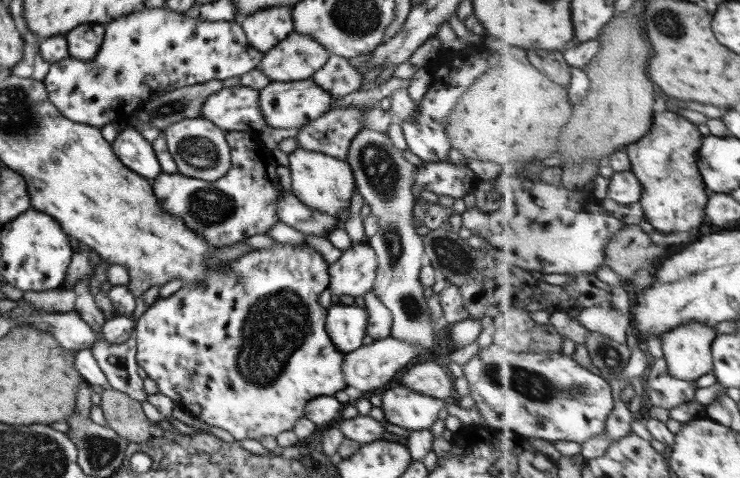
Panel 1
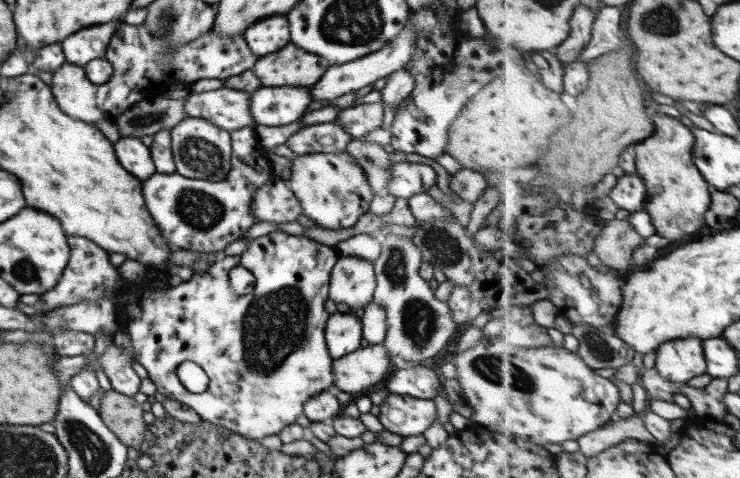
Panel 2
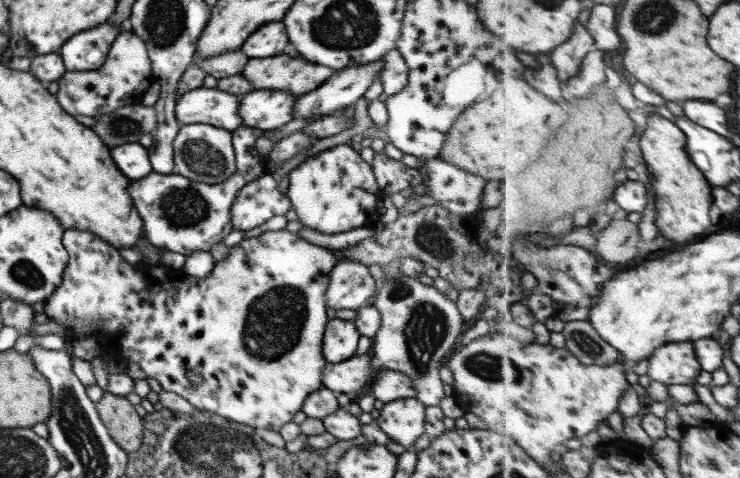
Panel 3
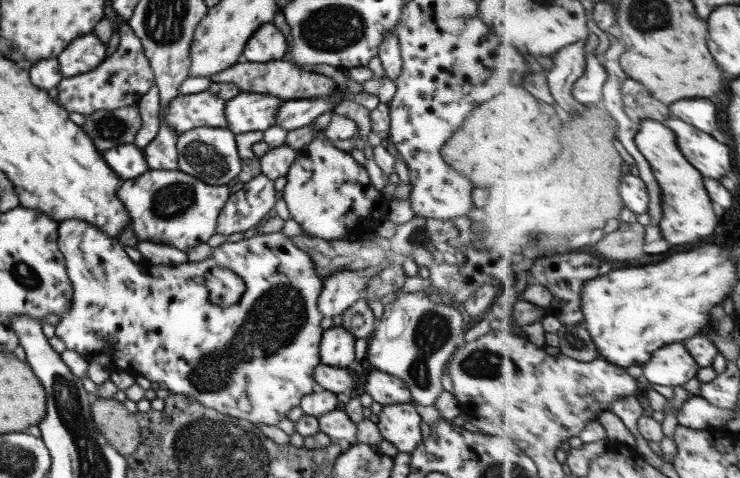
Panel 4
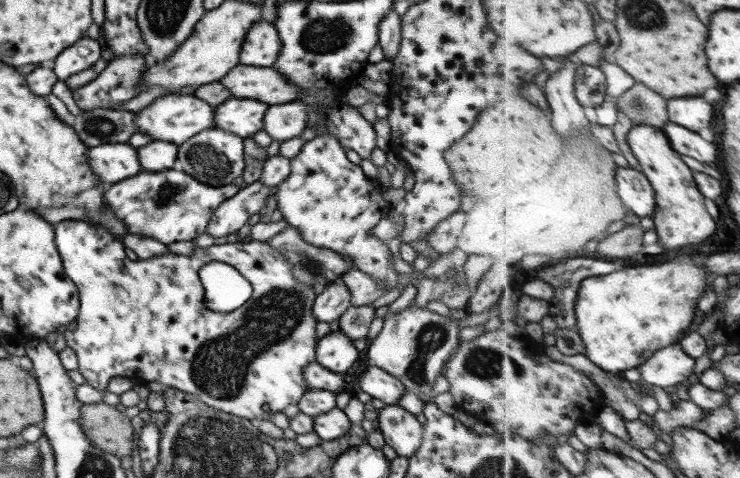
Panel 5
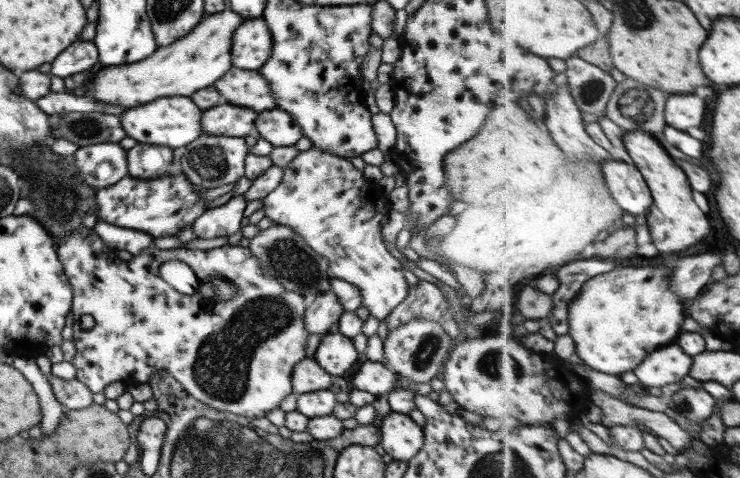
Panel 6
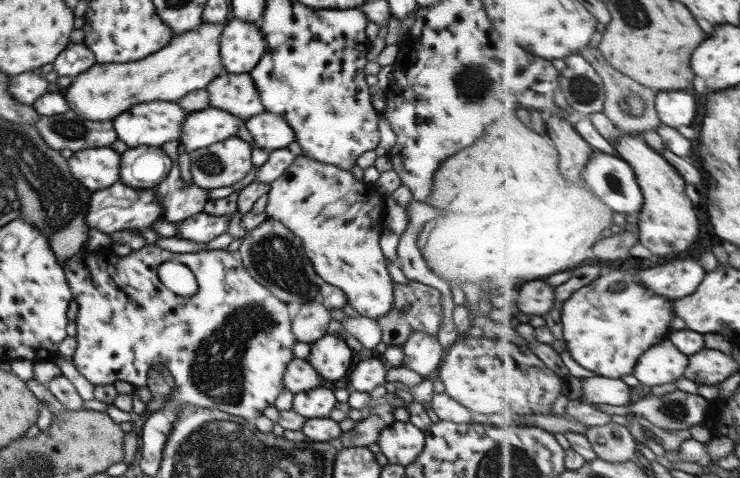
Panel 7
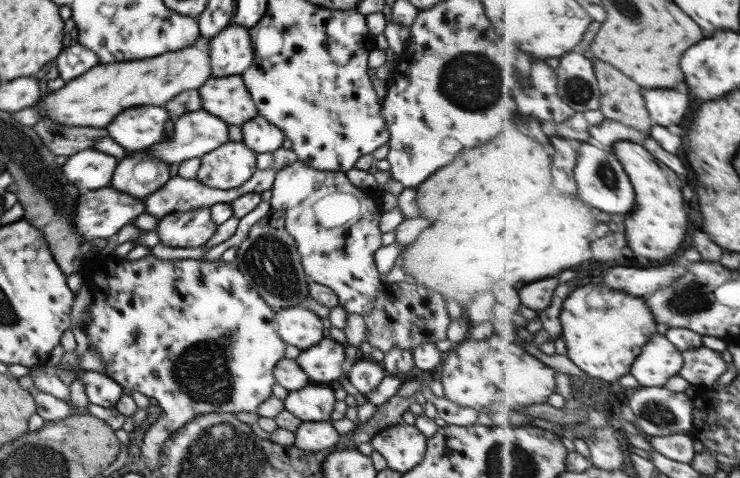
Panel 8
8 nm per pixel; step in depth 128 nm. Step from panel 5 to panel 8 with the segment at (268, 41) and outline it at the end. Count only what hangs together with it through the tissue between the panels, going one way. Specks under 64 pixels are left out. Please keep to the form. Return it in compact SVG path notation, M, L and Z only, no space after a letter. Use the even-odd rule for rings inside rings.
M227 25L209 39L211 77L240 75L253 60L253 46L248 29Z

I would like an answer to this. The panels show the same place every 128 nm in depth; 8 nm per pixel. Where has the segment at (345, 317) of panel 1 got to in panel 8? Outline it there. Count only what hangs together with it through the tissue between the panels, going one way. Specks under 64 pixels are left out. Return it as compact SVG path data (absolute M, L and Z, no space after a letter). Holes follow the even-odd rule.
M333 336L323 337L315 346L302 349L295 362L310 382L324 384L344 376L341 369L343 358L343 344L338 336Z

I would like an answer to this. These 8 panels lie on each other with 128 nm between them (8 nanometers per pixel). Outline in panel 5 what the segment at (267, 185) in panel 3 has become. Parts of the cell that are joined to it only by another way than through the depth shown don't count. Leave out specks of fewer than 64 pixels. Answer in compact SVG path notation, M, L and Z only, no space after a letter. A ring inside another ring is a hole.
M258 181L241 186L234 196L227 198L213 210L204 233L213 238L234 237L237 231L246 224L249 216L261 209L268 197L269 189Z

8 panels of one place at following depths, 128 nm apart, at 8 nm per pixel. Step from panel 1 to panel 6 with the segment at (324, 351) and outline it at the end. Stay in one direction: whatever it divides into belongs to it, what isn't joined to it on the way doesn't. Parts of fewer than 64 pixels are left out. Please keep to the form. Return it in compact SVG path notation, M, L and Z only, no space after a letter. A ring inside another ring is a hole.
M81 226L57 243L55 249L72 290L74 355L70 363L75 368L75 379L92 393L101 393L105 386L117 381L147 383L157 371L165 370L195 400L217 410L256 419L279 407L281 400L293 392L293 365L305 357L305 340L309 334L303 326L304 299L295 290L285 292L275 278L265 276L244 242L208 250L180 247L161 250L151 244L125 261L117 257L113 248L105 246L93 230ZM169 260L183 262L193 270L199 280L195 294L179 294L161 280L159 266ZM213 276L237 286L230 300L216 300L211 285ZM83 314L93 318L93 327L83 329L79 325Z

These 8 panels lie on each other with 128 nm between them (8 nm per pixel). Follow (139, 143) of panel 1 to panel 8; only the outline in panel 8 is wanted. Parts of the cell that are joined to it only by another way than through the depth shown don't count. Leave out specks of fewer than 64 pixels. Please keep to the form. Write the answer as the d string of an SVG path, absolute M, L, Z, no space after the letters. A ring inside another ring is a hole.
M89 148L69 155L60 170L67 184L80 191L93 191L108 186L115 167L113 156Z

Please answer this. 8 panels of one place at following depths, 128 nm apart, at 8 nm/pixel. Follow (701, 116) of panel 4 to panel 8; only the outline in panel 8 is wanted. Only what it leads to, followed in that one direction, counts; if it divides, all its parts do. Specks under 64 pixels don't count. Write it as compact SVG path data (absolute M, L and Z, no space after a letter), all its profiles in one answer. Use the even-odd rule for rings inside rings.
M649 89L645 100L655 125L679 124L689 110L689 96L677 90Z

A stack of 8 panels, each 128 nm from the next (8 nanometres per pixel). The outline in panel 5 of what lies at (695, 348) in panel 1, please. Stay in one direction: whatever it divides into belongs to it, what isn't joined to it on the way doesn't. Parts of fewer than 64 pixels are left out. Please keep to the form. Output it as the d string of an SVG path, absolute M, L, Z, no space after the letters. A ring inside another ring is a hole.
M680 343L672 344L652 354L649 362L637 368L641 380L663 389L676 387L686 382L695 370L695 358L684 350Z

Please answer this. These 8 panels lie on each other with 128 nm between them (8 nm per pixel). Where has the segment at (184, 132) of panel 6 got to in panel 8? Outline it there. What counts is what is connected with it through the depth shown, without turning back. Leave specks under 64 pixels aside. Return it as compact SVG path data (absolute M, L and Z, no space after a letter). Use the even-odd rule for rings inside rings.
M141 105L137 108L129 108L129 110L123 110L121 114L117 114L109 124L107 124L107 134L114 140L121 148L124 148L125 152L131 150L146 149L152 144L155 144L163 139L164 131L163 125L165 121L169 119L169 114L165 112L165 108L155 105Z

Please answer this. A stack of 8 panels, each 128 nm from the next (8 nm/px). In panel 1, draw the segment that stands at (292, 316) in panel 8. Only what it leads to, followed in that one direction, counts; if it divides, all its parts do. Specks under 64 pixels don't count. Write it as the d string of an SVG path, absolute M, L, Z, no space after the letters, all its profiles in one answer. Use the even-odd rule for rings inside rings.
M353 244L329 266L329 286L336 297L363 297L372 289L377 262L368 244Z

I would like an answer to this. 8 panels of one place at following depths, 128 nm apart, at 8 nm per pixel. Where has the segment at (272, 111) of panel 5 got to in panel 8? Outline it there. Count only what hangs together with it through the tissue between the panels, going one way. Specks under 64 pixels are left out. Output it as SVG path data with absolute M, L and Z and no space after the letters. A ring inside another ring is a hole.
M257 115L240 125L242 142L256 154L272 153L281 147L284 134L276 126Z

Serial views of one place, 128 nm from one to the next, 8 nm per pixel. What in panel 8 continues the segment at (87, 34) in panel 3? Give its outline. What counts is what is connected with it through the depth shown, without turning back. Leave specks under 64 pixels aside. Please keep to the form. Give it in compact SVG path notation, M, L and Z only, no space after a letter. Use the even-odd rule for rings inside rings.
M79 43L67 45L67 48L63 48L61 54L55 60L57 70L59 70L59 77L65 83L77 78L77 76L81 76L98 63L97 57Z

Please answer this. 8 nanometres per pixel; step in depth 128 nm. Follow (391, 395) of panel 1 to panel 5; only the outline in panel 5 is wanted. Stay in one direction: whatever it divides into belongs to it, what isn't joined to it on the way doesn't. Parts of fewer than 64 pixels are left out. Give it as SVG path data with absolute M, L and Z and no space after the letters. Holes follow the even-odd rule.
M396 404L385 405L377 413L377 426L385 445L393 448L396 456L411 456L422 442L422 425L415 416Z

